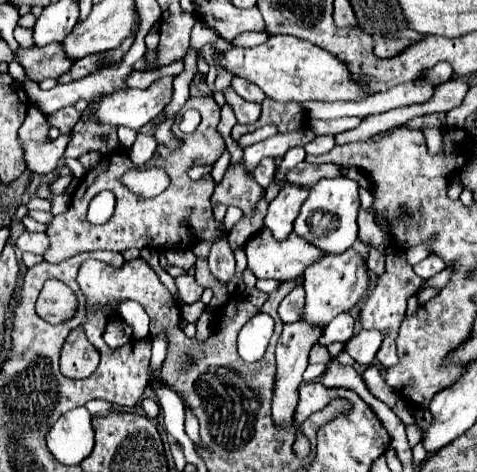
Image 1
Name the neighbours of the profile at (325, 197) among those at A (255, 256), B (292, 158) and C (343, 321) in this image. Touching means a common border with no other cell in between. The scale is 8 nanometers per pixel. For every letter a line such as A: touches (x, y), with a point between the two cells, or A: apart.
A: touches (308, 242)
B: apart
C: apart

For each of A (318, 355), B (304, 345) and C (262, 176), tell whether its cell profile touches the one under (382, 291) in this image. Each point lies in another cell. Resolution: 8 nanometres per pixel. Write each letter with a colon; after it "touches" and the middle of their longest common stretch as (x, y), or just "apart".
A: apart
B: apart
C: apart

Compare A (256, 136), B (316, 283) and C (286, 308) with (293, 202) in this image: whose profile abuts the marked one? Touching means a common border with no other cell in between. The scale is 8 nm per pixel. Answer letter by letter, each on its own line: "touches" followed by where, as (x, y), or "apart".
A: apart
B: apart
C: apart

